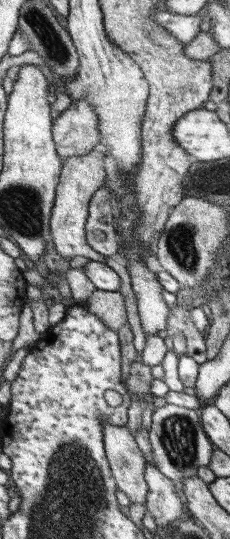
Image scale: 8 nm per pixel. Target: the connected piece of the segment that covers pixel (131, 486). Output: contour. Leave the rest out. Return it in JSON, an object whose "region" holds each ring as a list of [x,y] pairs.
{"region":[[[107,423],[105,449],[111,474],[118,483],[118,490],[123,491],[133,504],[145,505],[148,484],[144,473],[147,462],[134,434],[126,425],[117,426]]]}

